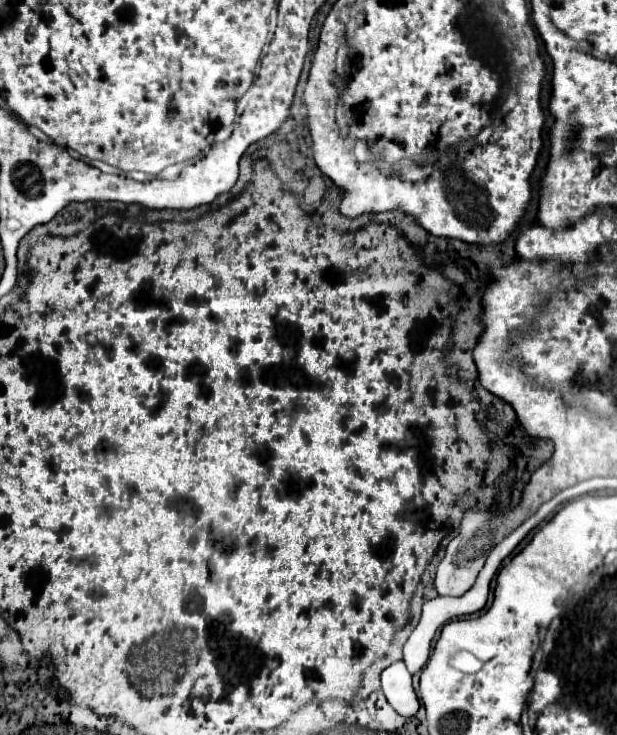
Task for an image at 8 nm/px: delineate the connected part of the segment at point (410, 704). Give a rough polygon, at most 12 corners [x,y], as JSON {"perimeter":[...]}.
{"perimeter":[[404,661],[382,671],[382,691],[404,717],[418,713],[418,697]]}

